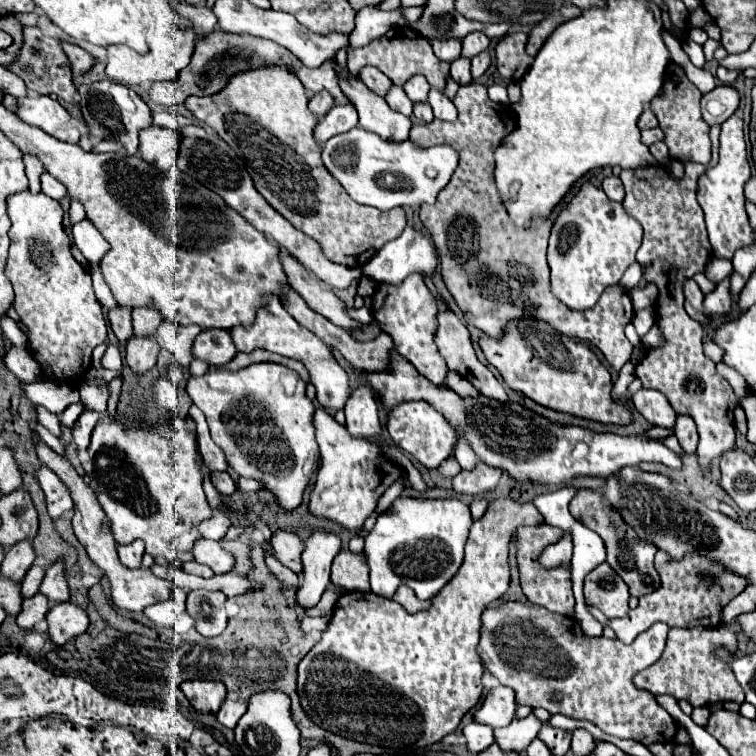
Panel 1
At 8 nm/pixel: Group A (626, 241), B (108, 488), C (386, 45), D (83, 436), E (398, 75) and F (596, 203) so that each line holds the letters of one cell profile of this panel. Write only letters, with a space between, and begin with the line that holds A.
A F
B
C E
D

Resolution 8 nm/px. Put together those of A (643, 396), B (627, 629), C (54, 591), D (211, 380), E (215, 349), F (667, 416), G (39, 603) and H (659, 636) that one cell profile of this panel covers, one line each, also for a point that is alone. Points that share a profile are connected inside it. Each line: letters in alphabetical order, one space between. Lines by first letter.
A F
B
C
D
E
G
H

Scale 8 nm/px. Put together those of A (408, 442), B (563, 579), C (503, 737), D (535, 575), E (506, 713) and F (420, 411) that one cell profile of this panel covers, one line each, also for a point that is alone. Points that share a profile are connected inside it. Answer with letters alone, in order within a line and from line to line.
A F
B D
C
E

